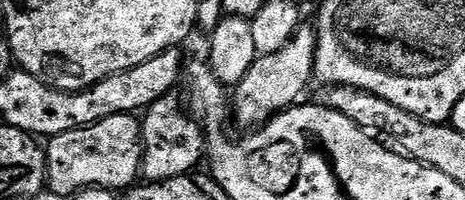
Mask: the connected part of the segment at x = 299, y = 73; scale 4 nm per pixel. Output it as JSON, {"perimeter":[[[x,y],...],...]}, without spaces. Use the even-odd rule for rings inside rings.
{"perimeter":[[[302,26],[292,35],[290,42],[286,46],[282,46],[282,50],[278,50],[274,54],[266,54],[265,56],[257,55],[254,66],[250,66],[250,70],[246,70],[246,78],[242,78],[242,82],[238,82],[234,86],[234,95],[230,100],[230,112],[238,123],[244,127],[244,130],[252,130],[257,126],[263,126],[272,119],[273,116],[280,112],[287,112],[289,108],[301,103],[304,91],[308,88],[308,83],[314,80],[316,71],[316,29],[312,26]]]}

